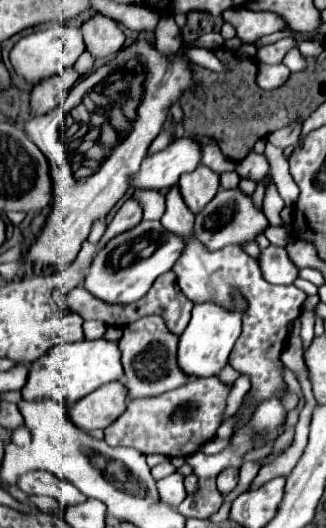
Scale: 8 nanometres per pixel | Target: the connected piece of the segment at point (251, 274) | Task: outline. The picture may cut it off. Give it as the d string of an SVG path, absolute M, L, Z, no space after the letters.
M190 241L184 255L178 259L178 263L172 267L172 271L178 277L178 285L182 293L192 301L192 303L220 303L224 309L232 311L234 309L234 299L232 295L238 291L246 299L246 309L242 315L242 335L236 341L232 355L230 355L230 365L240 371L240 375L250 377L250 393L252 403L242 403L236 417L238 423L234 427L234 433L238 433L252 417L254 407L258 407L262 401L270 397L278 397L290 413L292 409L298 407L298 395L290 393L282 379L284 365L280 361L280 353L284 351L288 339L288 325L298 317L298 311L302 311L302 303L308 297L304 291L296 289L294 285L270 285L264 281L260 275L260 267L256 259L246 255L240 247L228 245L222 247L220 251L206 251L200 243Z

